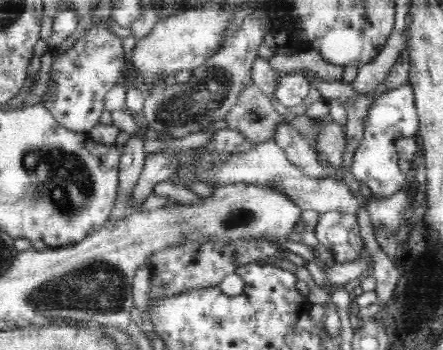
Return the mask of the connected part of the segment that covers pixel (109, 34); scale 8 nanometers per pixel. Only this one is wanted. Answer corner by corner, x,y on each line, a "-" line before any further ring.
109,19
93,24
78,38
74,47
56,55
49,77
52,91
42,95
41,103
50,111
55,123
73,132
89,132
100,123
106,113
105,94
115,84
124,84
122,70
125,66
122,38
108,29

